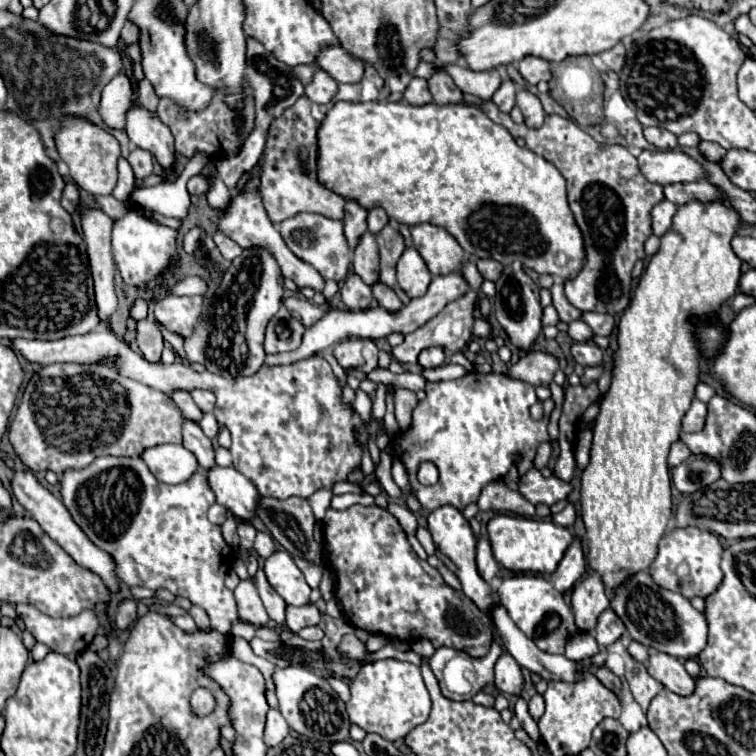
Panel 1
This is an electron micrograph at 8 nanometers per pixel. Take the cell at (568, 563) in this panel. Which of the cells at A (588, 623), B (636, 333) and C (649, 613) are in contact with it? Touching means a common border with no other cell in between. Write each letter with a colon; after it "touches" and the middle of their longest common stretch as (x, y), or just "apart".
A: touches (577, 581)
B: touches (585, 555)
C: apart

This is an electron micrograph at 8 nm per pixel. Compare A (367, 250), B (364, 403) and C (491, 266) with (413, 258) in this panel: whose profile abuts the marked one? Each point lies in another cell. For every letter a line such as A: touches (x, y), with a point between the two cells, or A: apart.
A: apart
B: apart
C: apart

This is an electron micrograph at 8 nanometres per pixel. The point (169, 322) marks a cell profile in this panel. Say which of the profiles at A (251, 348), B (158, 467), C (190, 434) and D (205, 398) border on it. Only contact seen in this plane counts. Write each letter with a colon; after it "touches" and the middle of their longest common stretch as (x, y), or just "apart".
A: touches (199, 320)
B: apart
C: apart
D: apart

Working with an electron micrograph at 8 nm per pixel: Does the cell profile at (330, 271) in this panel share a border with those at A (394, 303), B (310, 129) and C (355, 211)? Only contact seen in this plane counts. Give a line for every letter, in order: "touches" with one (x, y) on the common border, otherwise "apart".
A: apart
B: touches (311, 212)
C: touches (345, 236)

